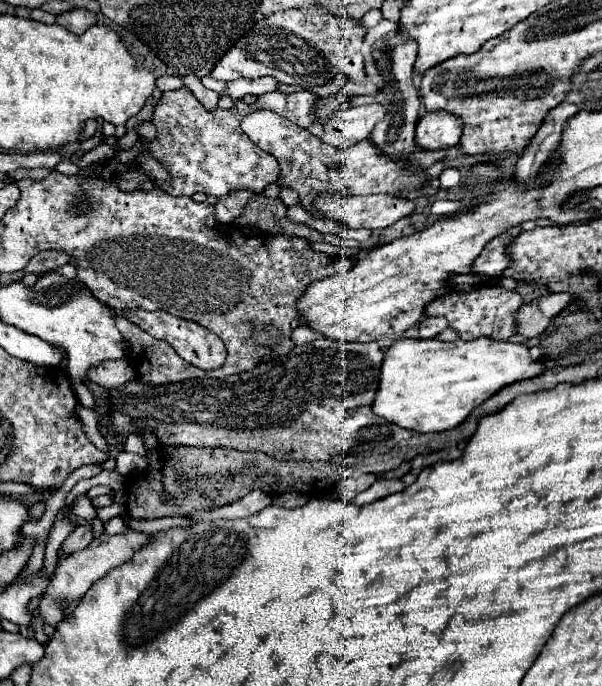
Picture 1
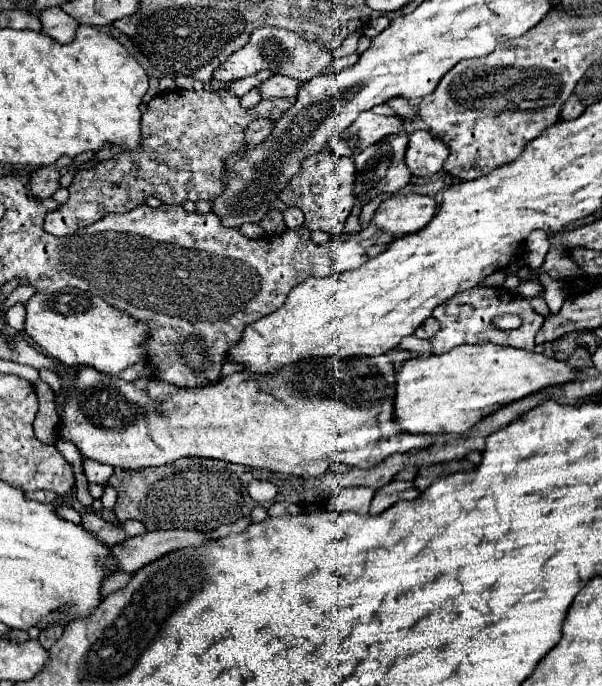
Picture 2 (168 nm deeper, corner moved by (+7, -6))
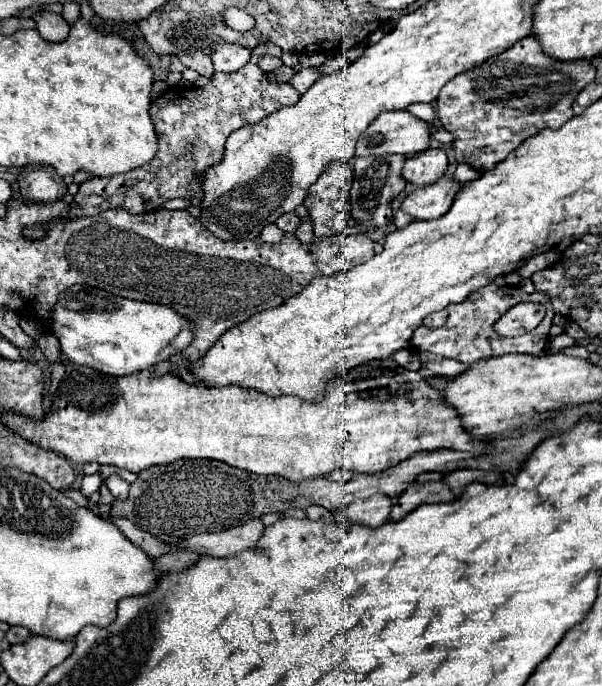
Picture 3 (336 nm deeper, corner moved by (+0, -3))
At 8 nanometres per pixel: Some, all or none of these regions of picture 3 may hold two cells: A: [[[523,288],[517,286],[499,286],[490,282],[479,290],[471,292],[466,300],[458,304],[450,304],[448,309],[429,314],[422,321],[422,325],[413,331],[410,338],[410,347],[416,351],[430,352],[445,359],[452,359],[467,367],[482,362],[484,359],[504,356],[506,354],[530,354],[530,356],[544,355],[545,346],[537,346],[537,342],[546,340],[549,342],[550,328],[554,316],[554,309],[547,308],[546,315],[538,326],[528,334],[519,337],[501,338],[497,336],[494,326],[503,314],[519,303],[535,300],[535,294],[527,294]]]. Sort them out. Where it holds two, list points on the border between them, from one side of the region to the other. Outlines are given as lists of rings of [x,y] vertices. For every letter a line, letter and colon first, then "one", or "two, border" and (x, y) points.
A: two, border (448, 309), (443, 325), (439, 327), (421, 325)

